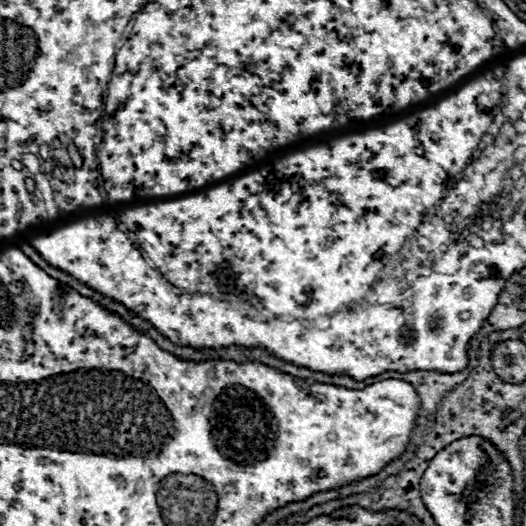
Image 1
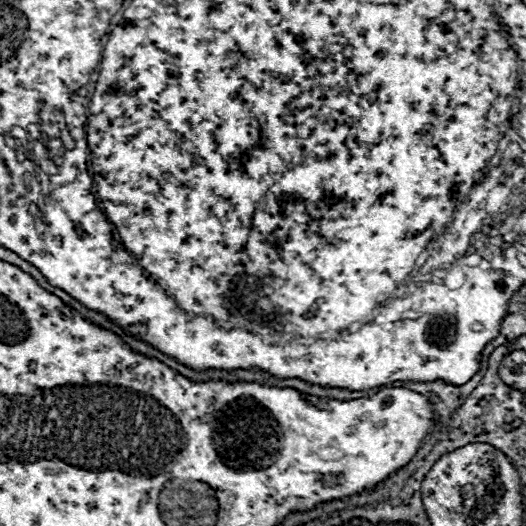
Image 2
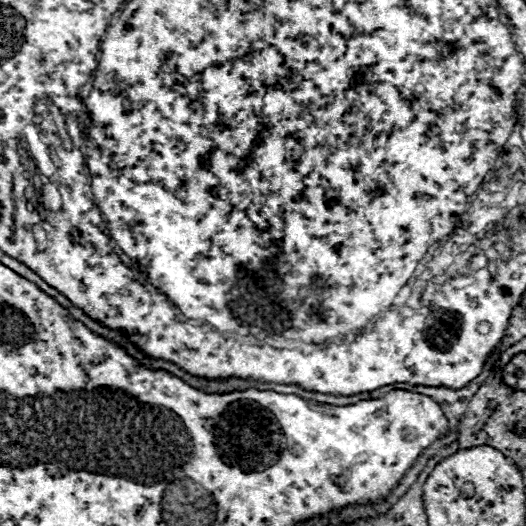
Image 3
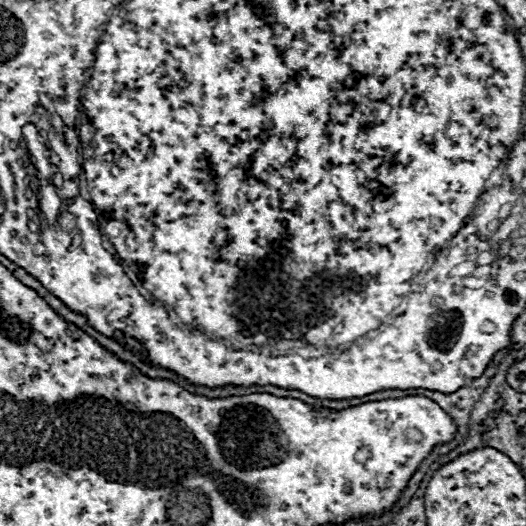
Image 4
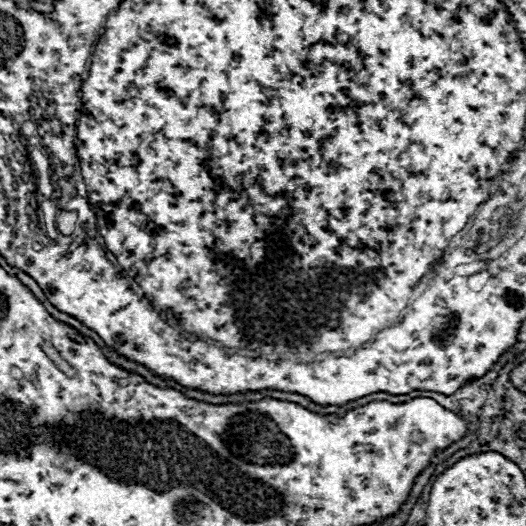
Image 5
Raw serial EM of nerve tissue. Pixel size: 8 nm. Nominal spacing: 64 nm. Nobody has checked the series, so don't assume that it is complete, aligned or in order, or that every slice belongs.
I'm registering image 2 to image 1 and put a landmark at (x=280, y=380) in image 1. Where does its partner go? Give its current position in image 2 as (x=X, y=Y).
(x=283, y=389)

